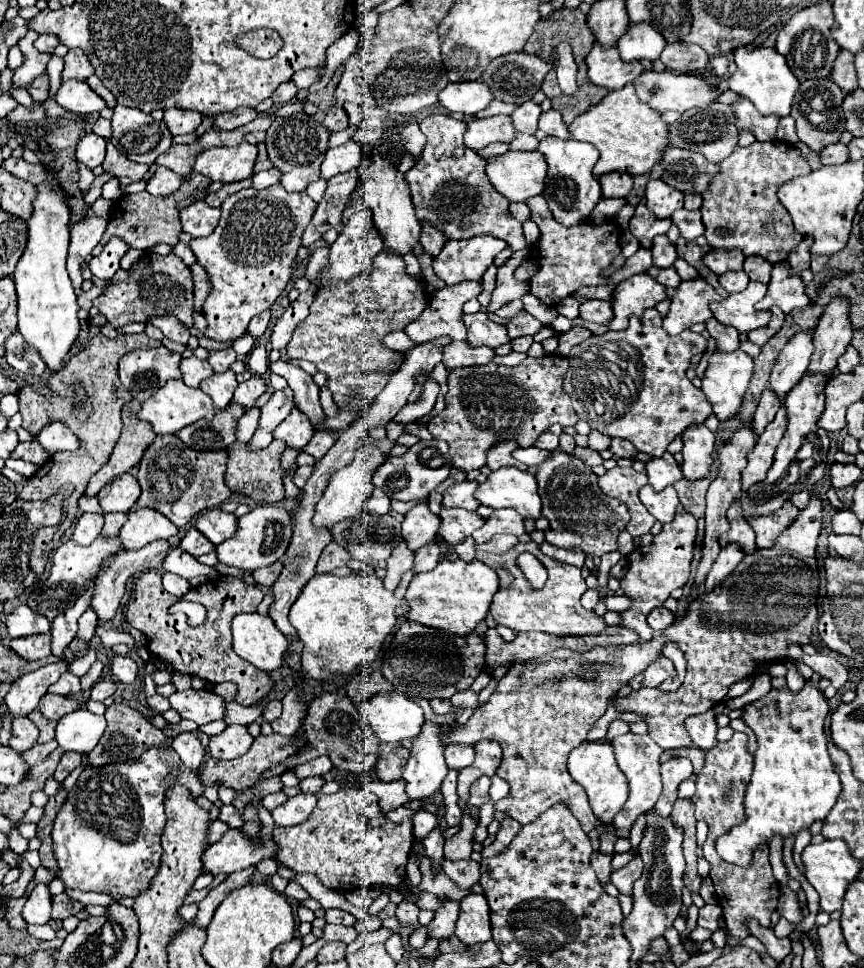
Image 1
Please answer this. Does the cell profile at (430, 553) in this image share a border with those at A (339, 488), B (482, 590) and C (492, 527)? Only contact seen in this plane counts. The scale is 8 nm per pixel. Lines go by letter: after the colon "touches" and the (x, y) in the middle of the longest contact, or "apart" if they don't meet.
A: apart
B: touches (431, 569)
C: apart

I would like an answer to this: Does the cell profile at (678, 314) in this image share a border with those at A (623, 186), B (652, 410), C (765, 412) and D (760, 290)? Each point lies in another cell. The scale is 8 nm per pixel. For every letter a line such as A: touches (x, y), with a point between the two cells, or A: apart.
A: apart
B: touches (668, 333)
C: apart
D: touches (710, 306)

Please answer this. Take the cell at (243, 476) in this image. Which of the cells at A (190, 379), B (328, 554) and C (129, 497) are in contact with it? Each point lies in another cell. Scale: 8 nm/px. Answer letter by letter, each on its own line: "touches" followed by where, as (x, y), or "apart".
A: apart
B: apart
C: apart

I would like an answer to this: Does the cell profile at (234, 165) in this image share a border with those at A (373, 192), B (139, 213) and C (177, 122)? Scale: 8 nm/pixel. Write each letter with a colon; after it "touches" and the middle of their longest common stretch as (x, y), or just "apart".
A: apart
B: touches (202, 174)
C: apart

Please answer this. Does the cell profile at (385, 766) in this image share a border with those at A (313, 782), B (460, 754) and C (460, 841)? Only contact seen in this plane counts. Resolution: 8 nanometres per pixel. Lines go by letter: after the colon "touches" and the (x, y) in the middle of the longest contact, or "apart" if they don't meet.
A: apart
B: apart
C: apart

